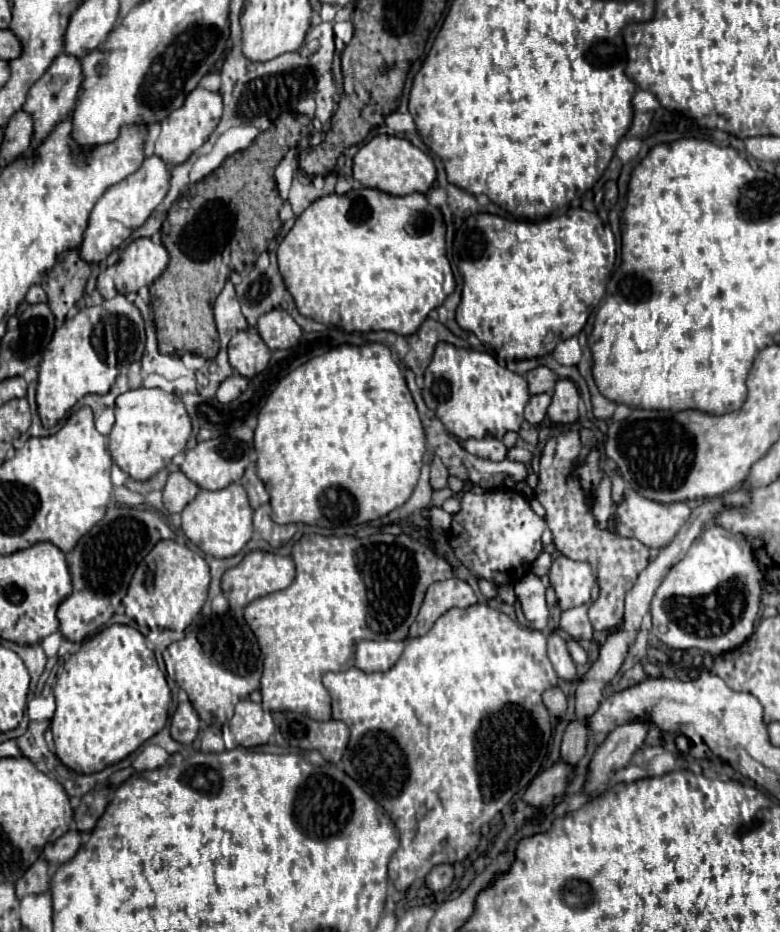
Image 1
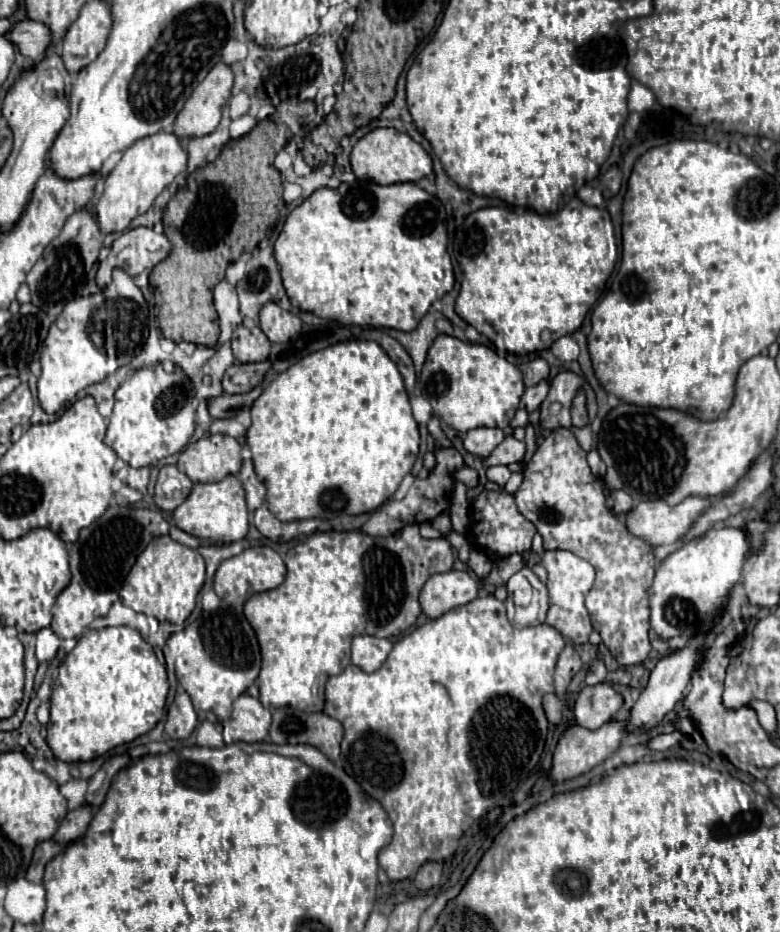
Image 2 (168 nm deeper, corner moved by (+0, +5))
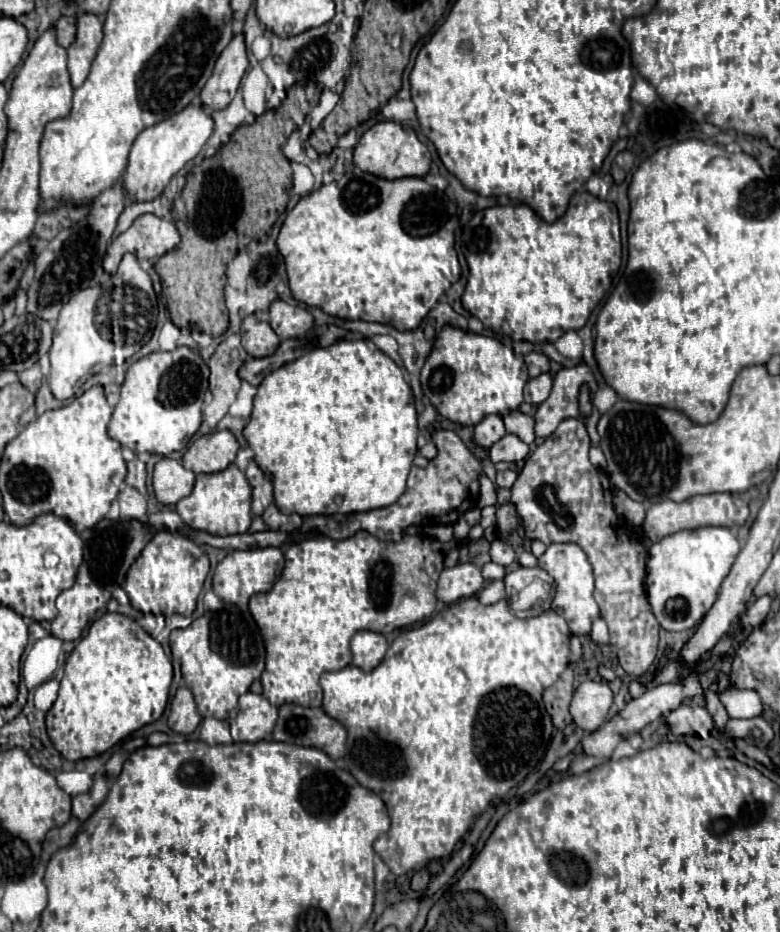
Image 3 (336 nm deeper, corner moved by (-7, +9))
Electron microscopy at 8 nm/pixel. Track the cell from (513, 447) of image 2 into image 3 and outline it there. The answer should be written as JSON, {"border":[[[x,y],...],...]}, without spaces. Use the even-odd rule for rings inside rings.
{"border":[[[506,435],[490,447],[492,463],[498,463],[498,461],[516,461],[516,463],[520,463],[528,457],[528,453],[530,453],[530,447],[518,435]]]}

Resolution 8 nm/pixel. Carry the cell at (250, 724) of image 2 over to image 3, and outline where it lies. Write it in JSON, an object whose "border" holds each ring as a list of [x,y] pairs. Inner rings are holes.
{"border":[[[248,691],[240,697],[236,717],[240,729],[240,741],[254,743],[266,739],[272,733],[276,719],[278,719],[278,707],[274,707],[264,695]]]}

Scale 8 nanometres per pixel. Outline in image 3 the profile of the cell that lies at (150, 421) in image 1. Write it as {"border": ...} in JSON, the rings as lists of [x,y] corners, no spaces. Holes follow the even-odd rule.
{"border":[[[176,347],[174,351],[152,353],[148,357],[142,357],[126,373],[126,381],[122,383],[120,401],[114,407],[112,421],[108,423],[108,435],[116,439],[122,447],[132,449],[134,453],[170,455],[172,451],[184,449],[202,423],[202,401],[208,389],[208,375],[210,371],[206,363],[202,361],[202,357],[188,347]]]}

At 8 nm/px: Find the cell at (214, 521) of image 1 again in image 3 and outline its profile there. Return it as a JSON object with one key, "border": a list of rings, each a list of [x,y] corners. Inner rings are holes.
{"border":[[[230,465],[228,469],[220,473],[210,475],[196,475],[194,491],[178,501],[176,511],[182,517],[188,527],[198,531],[208,531],[212,535],[234,535],[234,533],[246,533],[252,523],[252,489],[248,485],[246,475],[236,467]]]}

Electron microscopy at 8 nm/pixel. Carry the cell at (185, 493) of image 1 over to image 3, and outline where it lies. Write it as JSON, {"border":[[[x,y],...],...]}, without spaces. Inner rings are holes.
{"border":[[[164,457],[154,467],[154,493],[164,505],[174,505],[192,493],[196,475],[184,469],[176,459]]]}

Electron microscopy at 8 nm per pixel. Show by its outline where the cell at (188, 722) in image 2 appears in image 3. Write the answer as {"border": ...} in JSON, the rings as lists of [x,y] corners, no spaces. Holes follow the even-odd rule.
{"border":[[[180,687],[170,703],[168,727],[176,733],[192,733],[200,725],[202,717],[196,709],[196,701],[190,689]]]}

